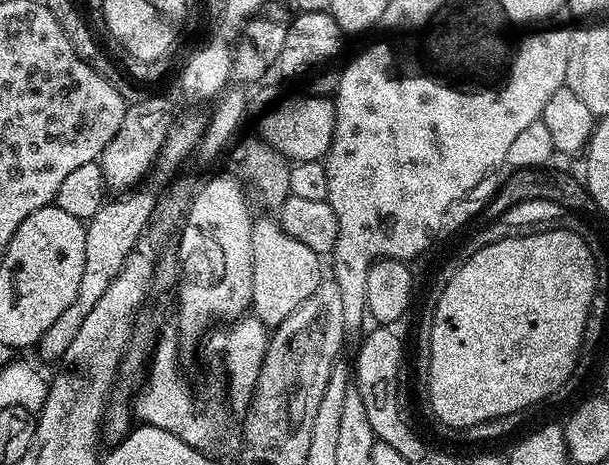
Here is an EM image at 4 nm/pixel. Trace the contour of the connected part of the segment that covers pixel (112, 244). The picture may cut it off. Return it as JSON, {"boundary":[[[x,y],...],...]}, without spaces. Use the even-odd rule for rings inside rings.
{"boundary":[[[191,108],[188,114],[180,113],[177,120],[172,121],[169,132],[165,136],[165,144],[158,157],[155,158],[155,164],[149,177],[142,183],[140,188],[130,192],[120,193],[112,200],[104,201],[102,208],[97,211],[92,218],[86,219],[85,225],[85,272],[81,272],[81,288],[77,288],[77,296],[73,296],[73,304],[45,328],[41,340],[37,344],[37,351],[45,361],[54,363],[62,358],[65,348],[73,344],[73,339],[77,337],[77,331],[81,328],[81,323],[89,317],[89,312],[97,300],[101,300],[105,288],[113,284],[117,272],[125,264],[129,252],[141,240],[141,236],[151,224],[151,217],[159,203],[159,197],[170,187],[171,183],[176,181],[179,169],[183,166],[183,161],[190,154],[193,154],[198,144],[203,139],[203,133],[207,127],[208,115],[206,113],[198,114],[195,108]]]}

